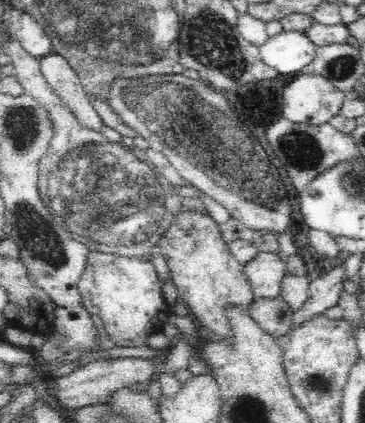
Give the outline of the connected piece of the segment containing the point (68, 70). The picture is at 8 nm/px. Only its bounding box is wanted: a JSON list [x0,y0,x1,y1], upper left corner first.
[39,52,103,134]

